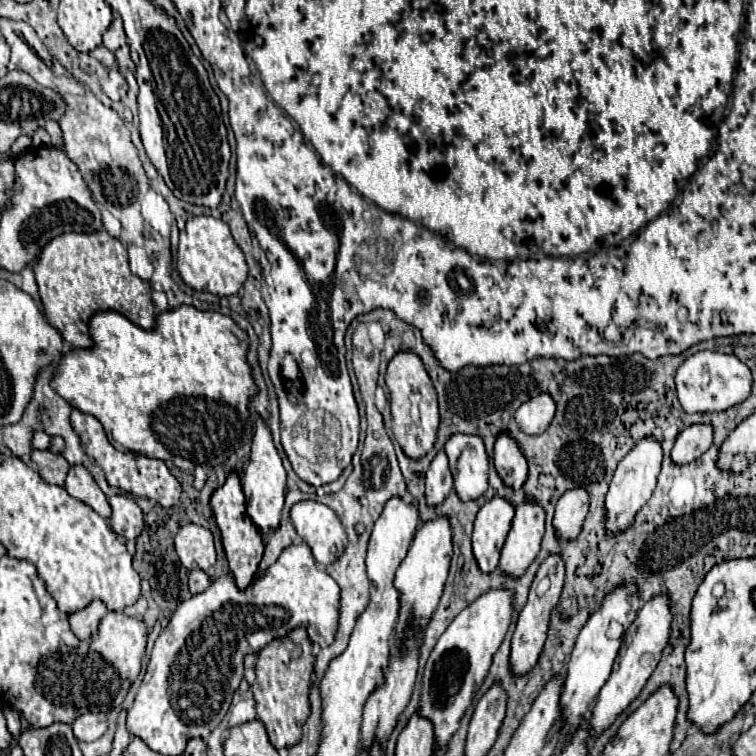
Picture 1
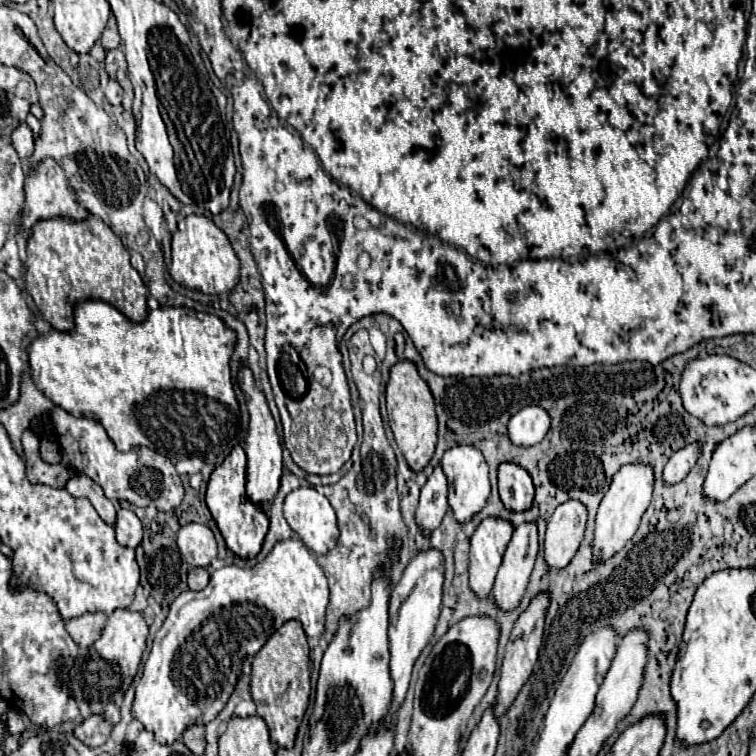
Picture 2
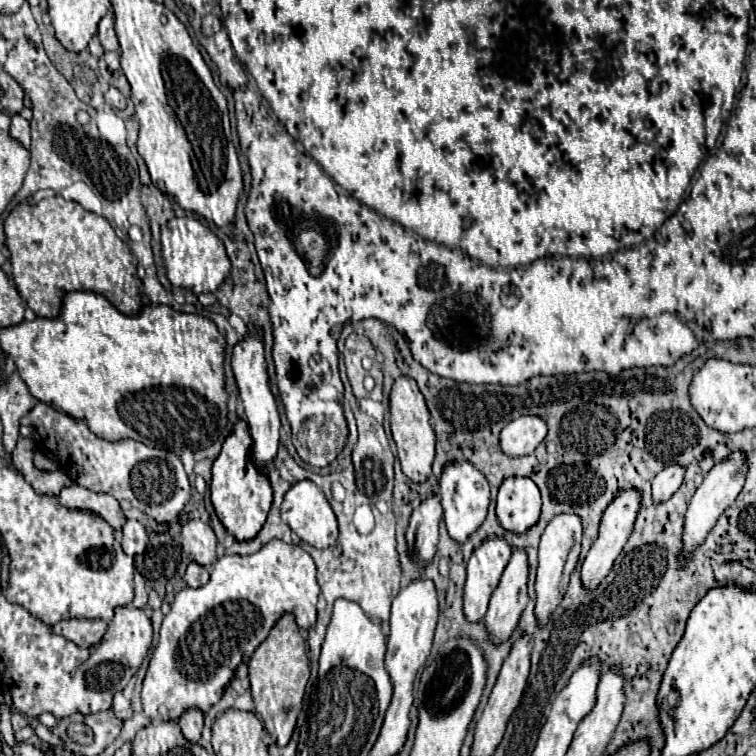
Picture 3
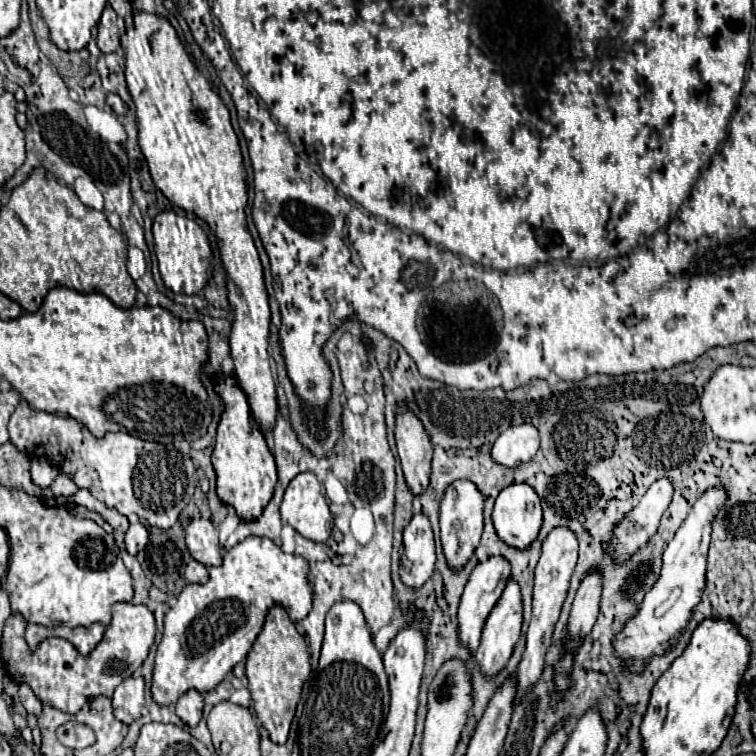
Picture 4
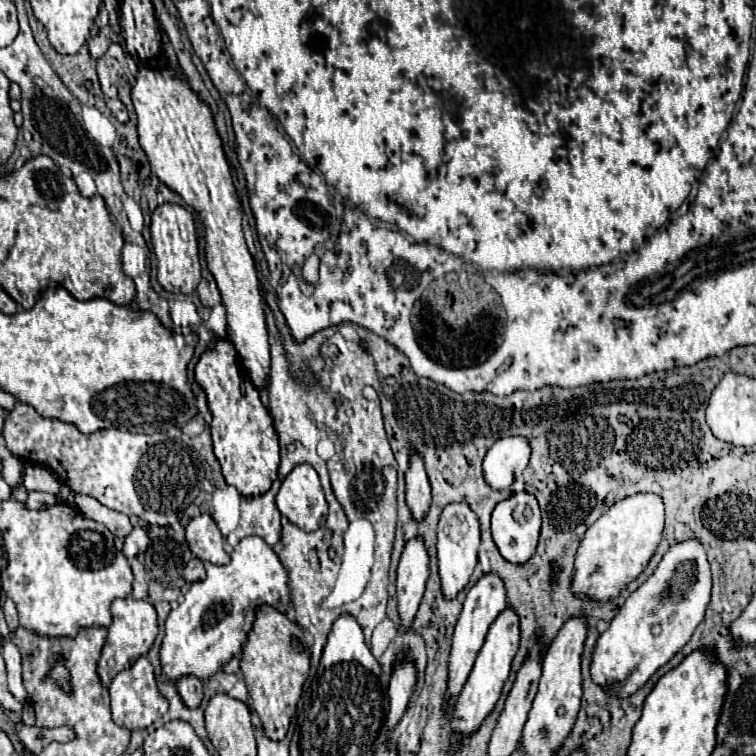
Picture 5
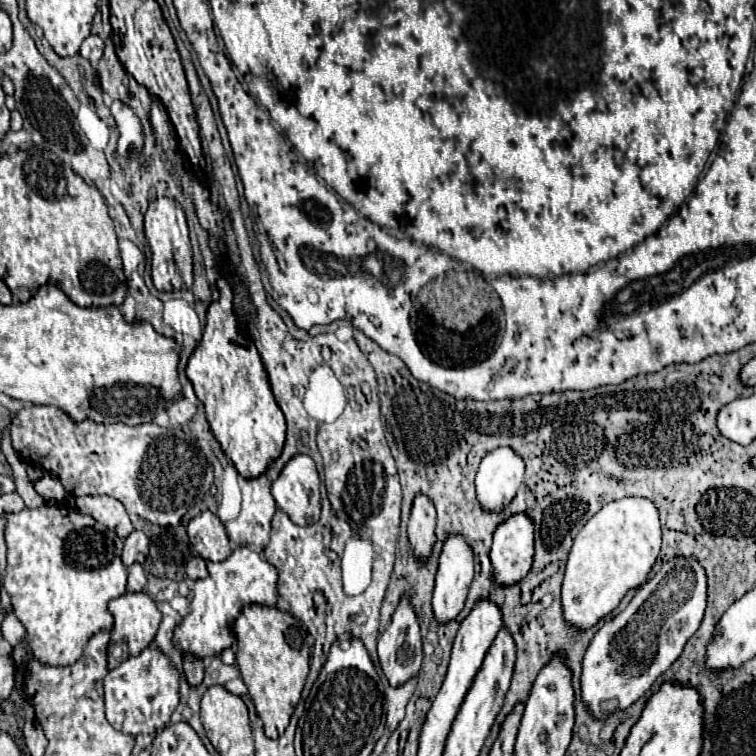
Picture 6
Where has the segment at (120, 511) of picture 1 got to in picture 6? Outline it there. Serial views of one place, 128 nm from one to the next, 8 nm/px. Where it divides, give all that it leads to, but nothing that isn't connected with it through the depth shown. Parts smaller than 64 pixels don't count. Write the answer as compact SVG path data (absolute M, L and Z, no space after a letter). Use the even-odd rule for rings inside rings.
M134 530L126 540L124 540L124 552L122 552L122 562L126 566L134 562L144 562L148 556L148 538L144 532Z

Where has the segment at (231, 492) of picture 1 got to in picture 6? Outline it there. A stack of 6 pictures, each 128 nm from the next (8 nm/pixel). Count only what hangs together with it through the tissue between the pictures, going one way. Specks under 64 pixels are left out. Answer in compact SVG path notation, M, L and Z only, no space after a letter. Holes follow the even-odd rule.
M226 278L218 280L220 300L208 308L208 320L202 340L188 360L186 376L194 386L198 400L206 408L206 418L220 442L226 458L234 464L242 478L258 478L268 466L280 458L286 422L274 402L268 374L252 340L240 334L236 314L232 310L232 288Z

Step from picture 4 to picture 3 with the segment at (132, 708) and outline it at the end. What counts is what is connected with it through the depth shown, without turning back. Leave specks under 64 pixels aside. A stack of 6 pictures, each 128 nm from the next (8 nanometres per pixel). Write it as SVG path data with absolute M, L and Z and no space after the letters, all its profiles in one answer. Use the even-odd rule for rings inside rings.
M120 692L114 696L114 704L112 704L112 712L120 718L120 720L126 720L132 716L132 708L130 708L130 700Z

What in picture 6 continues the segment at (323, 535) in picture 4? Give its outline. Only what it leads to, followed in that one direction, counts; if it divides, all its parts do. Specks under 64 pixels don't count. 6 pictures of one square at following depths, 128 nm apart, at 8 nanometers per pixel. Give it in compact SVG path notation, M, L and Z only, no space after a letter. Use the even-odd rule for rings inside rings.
M294 456L272 484L276 506L298 526L320 518L320 476L310 456Z

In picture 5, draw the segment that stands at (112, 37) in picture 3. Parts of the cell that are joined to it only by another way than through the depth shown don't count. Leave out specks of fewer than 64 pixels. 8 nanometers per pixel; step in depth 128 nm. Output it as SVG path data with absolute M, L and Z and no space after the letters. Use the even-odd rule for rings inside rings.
M98 32L98 36L88 44L92 58L100 58L100 56L108 50L108 46L110 46L110 40L106 38L106 34L104 34L104 32Z

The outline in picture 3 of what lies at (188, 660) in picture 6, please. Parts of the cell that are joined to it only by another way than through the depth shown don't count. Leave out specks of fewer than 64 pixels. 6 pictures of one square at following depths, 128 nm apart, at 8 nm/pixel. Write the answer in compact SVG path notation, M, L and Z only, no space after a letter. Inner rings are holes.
M188 710L184 716L178 720L178 726L182 728L182 734L186 740L198 744L202 738L202 714L200 710Z

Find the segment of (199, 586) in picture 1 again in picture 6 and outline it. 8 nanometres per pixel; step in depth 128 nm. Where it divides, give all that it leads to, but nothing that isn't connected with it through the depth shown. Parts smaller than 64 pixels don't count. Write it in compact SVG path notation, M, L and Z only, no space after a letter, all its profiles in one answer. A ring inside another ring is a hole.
M194 556L194 558L186 564L186 576L188 576L188 578L192 578L192 580L206 578L206 576L208 576L206 562L204 562L200 556Z

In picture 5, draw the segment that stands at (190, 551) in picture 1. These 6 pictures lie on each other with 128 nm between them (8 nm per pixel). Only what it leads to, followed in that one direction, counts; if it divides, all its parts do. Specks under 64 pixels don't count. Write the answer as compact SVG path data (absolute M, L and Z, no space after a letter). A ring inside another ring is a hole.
M208 514L192 518L185 526L185 538L196 558L212 564L228 564L224 538Z

